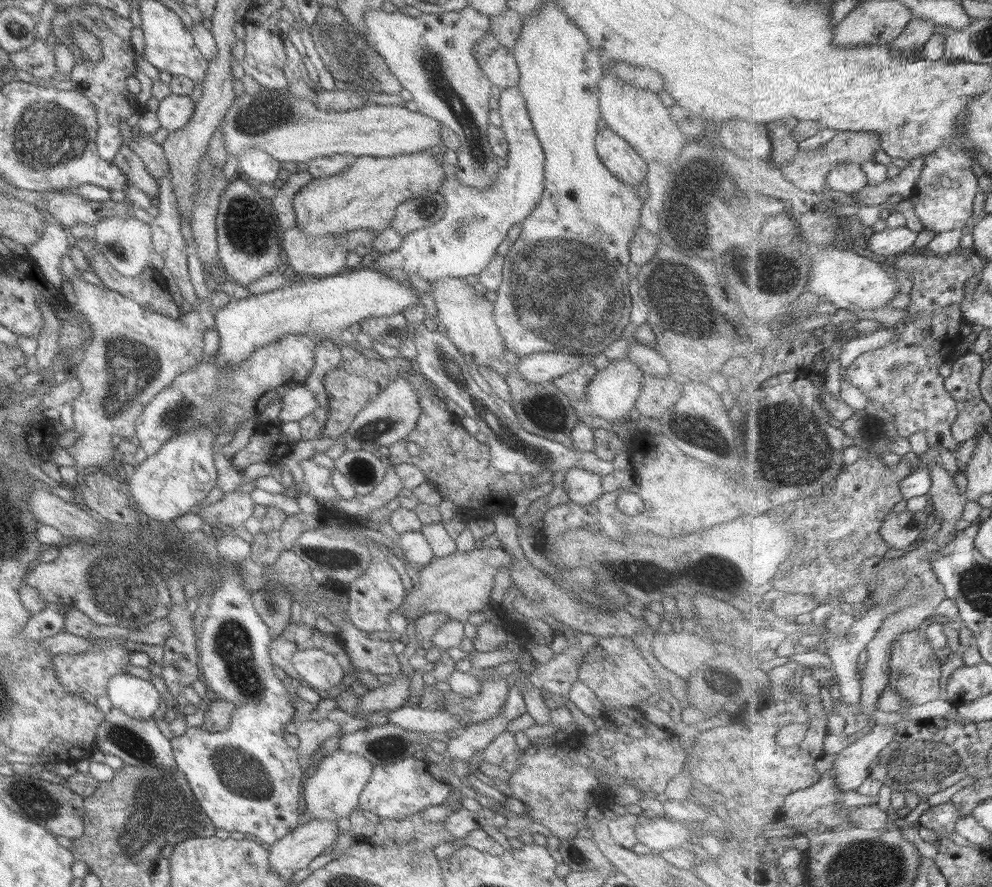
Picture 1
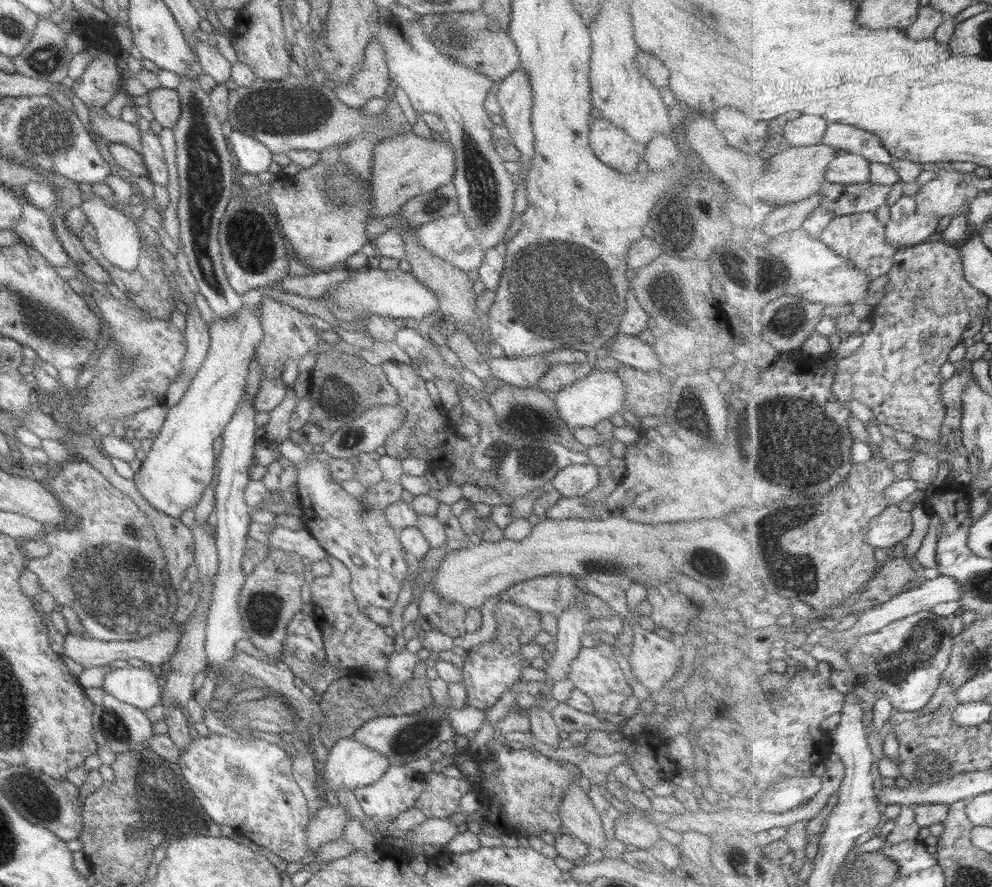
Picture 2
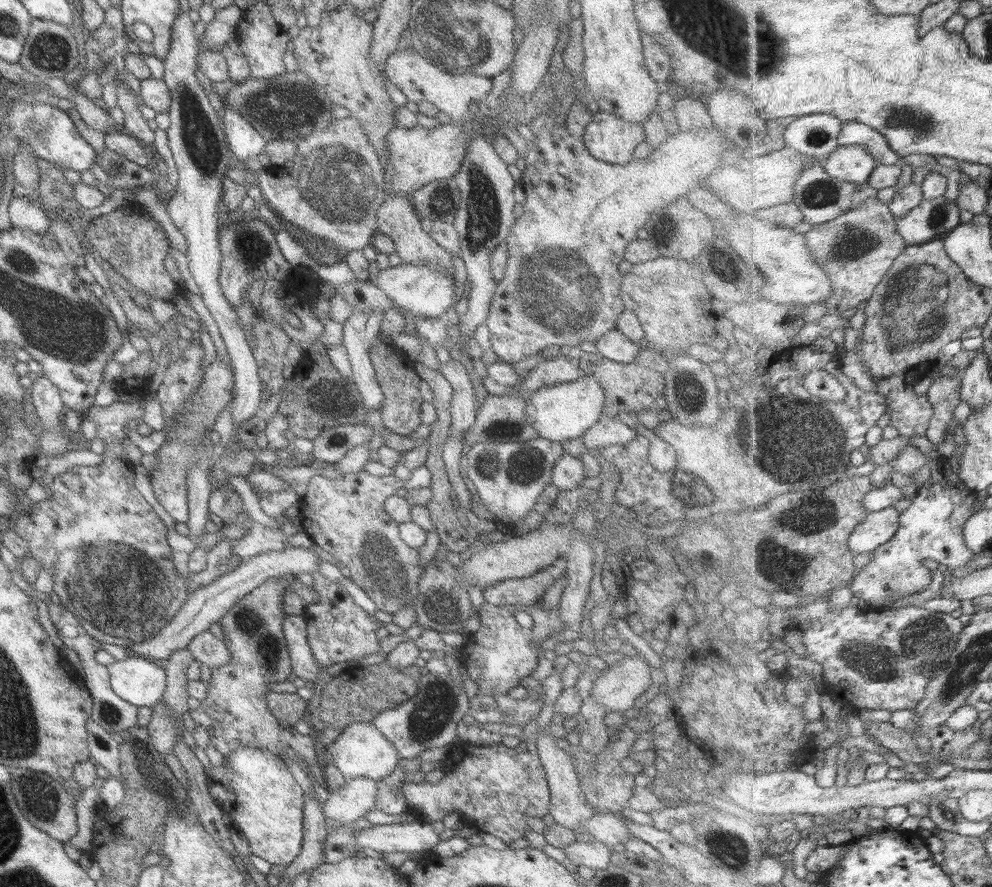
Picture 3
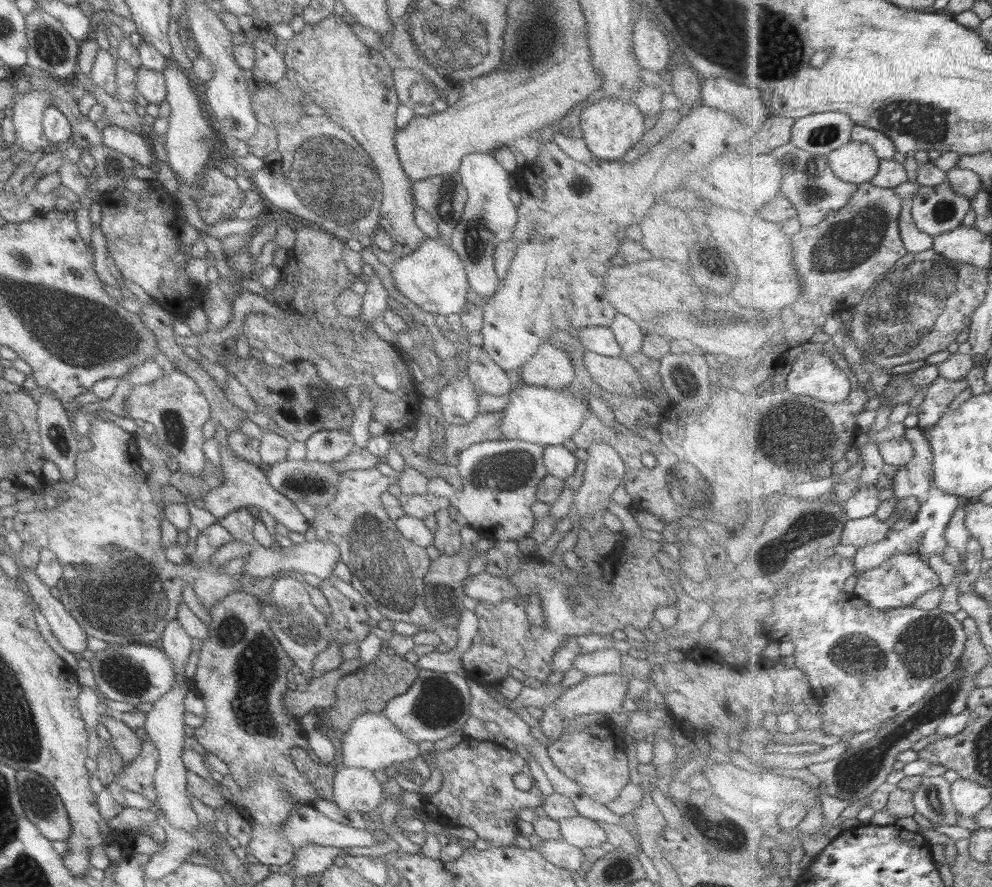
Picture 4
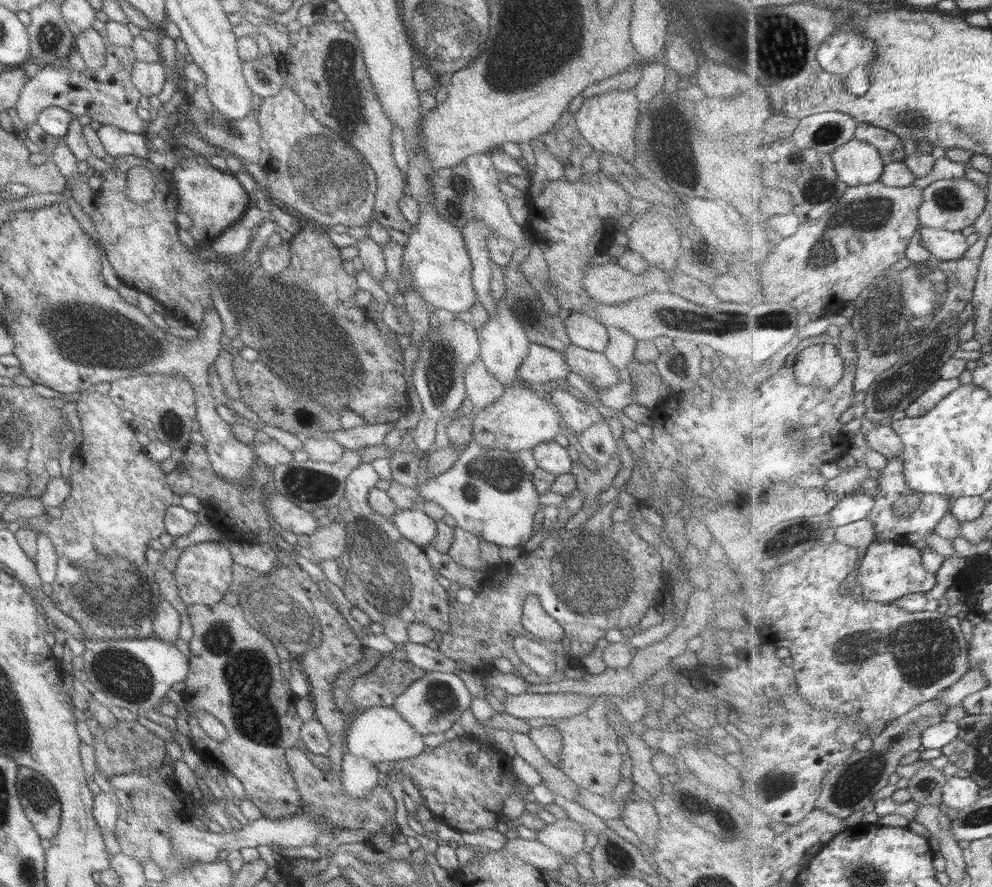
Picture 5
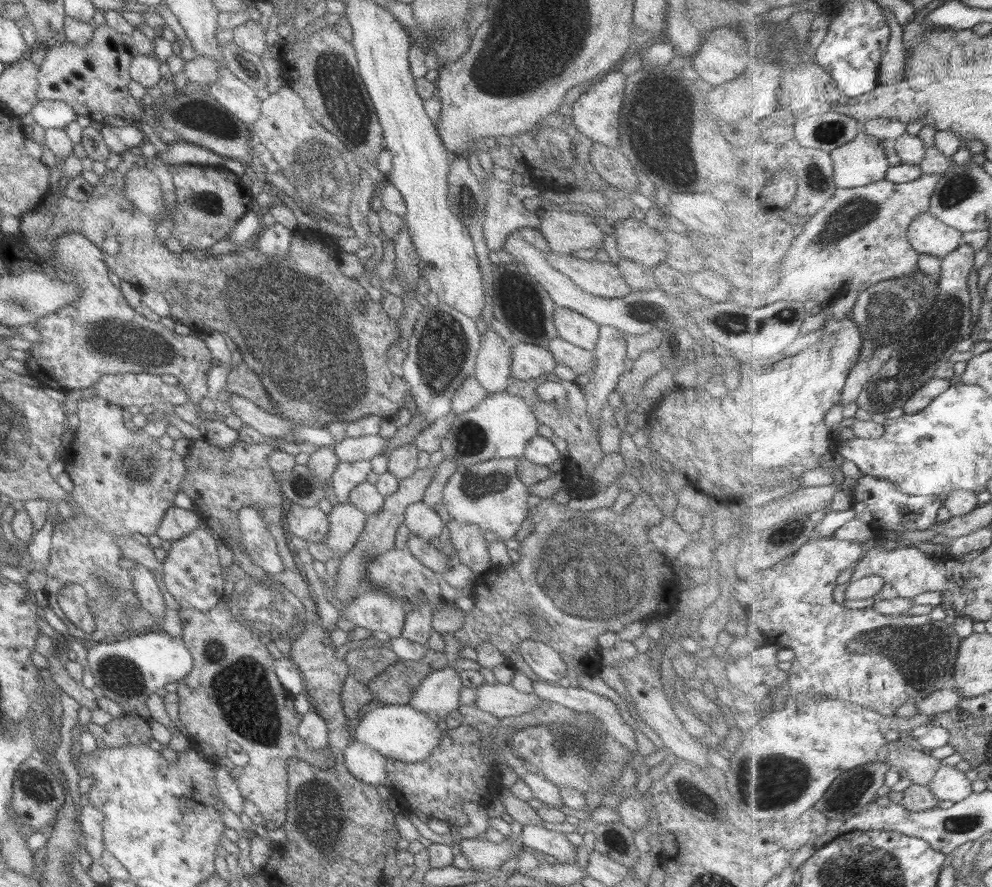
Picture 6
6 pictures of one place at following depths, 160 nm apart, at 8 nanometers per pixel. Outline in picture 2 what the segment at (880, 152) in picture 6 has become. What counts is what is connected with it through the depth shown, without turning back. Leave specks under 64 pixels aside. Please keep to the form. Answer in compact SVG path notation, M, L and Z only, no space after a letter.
M841 152L831 161L826 180L837 184L861 184L870 180L870 160L858 154Z

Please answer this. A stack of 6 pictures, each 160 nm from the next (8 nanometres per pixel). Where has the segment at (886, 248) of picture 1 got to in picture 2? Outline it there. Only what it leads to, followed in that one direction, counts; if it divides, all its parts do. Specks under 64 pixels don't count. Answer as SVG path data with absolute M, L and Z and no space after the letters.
M934 214L905 216L899 220L890 220L886 225L888 242L899 248L925 243L935 237L932 232L937 230L939 219Z

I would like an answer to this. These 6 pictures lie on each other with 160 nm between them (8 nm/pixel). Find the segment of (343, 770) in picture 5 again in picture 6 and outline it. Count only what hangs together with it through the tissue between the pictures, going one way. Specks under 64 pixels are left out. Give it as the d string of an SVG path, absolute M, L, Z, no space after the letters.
M350 740L342 753L345 769L353 779L375 788L386 780L386 758L378 752L370 750L368 746L362 746L356 740Z

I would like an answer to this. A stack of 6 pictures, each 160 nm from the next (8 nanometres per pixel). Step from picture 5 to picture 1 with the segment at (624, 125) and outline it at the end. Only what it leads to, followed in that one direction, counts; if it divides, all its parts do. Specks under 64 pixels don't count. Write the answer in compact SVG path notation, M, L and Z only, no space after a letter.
M608 128L598 131L594 149L605 168L625 186L638 188L646 177L646 163L619 135Z

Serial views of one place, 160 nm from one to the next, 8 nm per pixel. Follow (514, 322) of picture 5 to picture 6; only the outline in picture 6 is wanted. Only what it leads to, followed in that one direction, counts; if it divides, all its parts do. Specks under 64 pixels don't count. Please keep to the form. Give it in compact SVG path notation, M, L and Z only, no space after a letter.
M486 329L480 335L480 346L475 358L472 378L487 392L495 394L505 391L509 381L511 347L503 342L493 330Z

